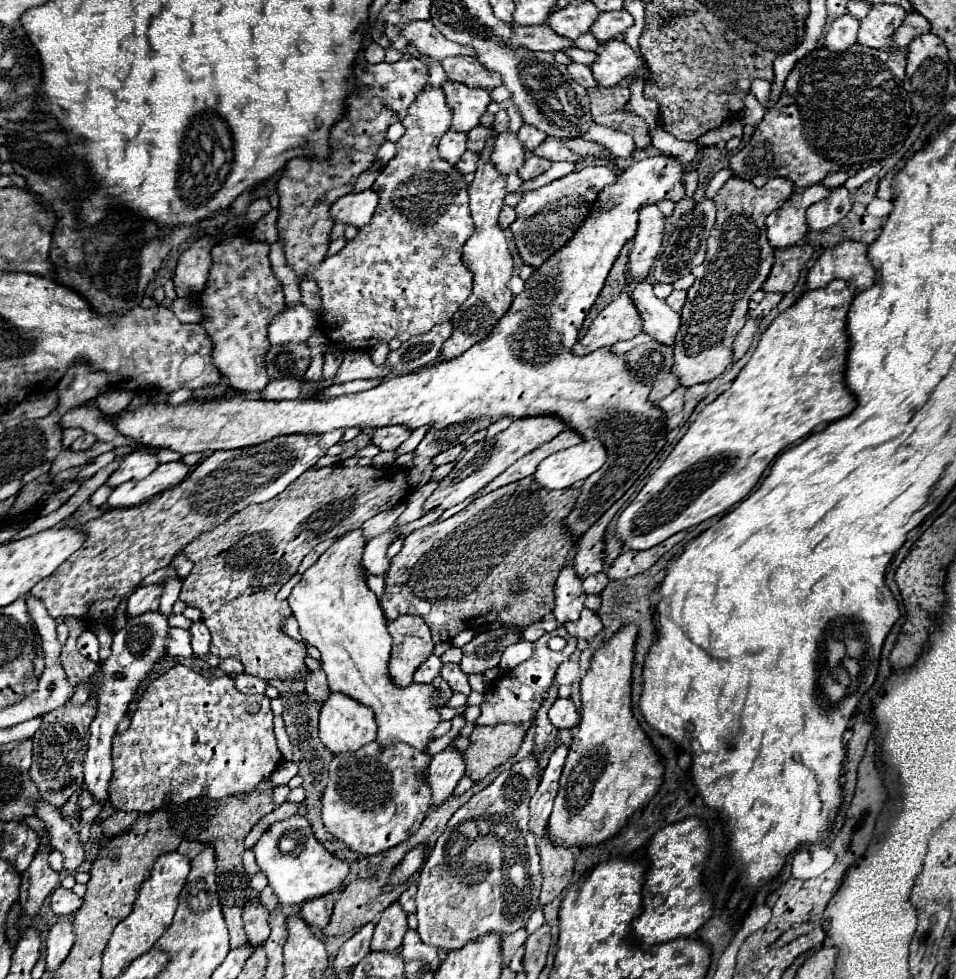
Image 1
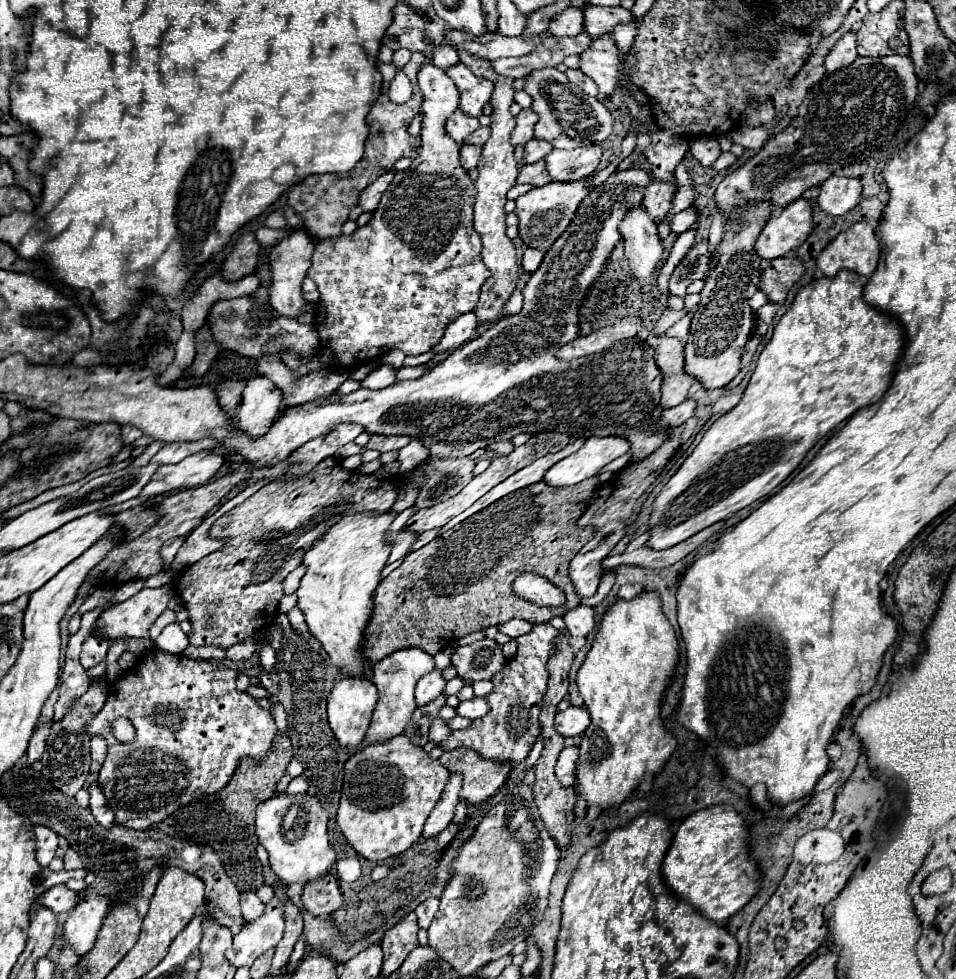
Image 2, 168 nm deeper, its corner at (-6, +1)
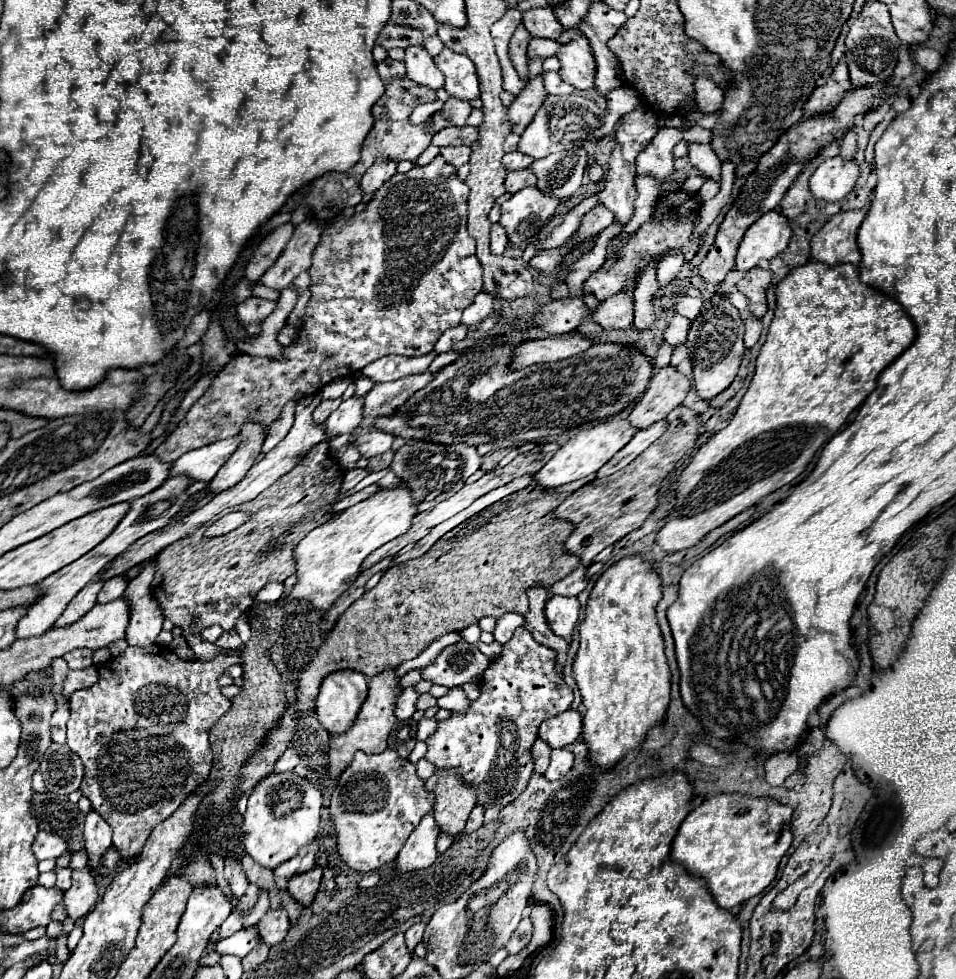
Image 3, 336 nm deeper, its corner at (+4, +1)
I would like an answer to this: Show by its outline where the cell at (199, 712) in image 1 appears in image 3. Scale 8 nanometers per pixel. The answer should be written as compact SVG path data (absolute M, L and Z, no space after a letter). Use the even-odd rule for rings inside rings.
M162 644L148 648L128 646L122 654L98 666L98 682L94 686L72 694L68 748L76 752L84 764L80 792L92 802L92 810L102 814L110 824L114 848L124 860L136 860L154 826L172 816L186 796L208 780L212 768L208 732L230 708L230 700L220 692L218 678L236 662L240 662L240 658L234 654L222 654L208 662L200 662L182 660Z

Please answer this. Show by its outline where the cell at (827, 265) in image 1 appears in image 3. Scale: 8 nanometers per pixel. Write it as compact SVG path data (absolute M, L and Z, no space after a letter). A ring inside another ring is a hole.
M846 210L834 214L812 236L812 258L822 260L828 266L850 262L860 264L860 250L856 246L856 234L864 220L864 210Z

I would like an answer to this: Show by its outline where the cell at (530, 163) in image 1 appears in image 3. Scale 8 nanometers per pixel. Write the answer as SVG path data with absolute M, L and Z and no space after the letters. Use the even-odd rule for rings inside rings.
M516 170L516 172L508 172L506 176L506 192L516 194L518 190L526 188L526 186L536 186L536 176L532 170Z

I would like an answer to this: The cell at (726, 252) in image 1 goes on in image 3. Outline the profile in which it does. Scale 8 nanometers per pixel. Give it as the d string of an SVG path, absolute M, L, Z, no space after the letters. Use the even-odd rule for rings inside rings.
M716 294L708 302L704 302L700 316L696 322L692 322L692 328L688 332L688 352L694 366L694 388L704 400L712 400L722 390L726 390L742 364L744 356L744 322L740 318L740 312L728 302L726 296Z

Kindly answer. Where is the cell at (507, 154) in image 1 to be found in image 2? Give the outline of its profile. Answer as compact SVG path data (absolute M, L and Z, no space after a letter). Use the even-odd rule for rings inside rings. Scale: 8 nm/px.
M522 110L516 116L516 128L510 134L510 144L516 146L524 146L530 138L534 138L534 124L536 124L536 114L532 110Z

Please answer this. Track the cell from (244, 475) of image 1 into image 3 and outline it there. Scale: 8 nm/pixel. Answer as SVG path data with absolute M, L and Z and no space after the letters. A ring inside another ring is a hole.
M350 398L344 400L338 410L334 410L330 414L330 418L324 422L326 424L326 432L330 436L340 436L340 434L352 434L356 430L356 426L362 420L362 406L364 406L364 398Z

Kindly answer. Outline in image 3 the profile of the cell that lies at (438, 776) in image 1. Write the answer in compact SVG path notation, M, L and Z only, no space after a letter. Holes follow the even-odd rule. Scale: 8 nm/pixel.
M432 812L418 824L418 828L410 834L406 844L402 846L398 858L396 858L396 874L424 870L434 864L438 852L436 852L436 838L438 838L438 826L432 818Z

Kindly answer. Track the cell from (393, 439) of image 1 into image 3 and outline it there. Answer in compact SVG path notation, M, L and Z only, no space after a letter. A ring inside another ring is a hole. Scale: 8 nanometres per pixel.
M374 428L374 430L358 436L354 440L354 446L358 448L358 452L364 458L372 458L372 456L380 456L386 450L390 450L392 440L394 440L394 434L388 434L388 432L382 432L382 430Z

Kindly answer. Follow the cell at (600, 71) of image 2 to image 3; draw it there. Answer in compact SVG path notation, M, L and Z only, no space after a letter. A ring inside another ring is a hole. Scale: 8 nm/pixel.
M584 36L564 44L558 50L560 60L560 78L568 84L572 84L576 90L590 90L594 86L594 74L596 74L596 62L590 50L590 44Z

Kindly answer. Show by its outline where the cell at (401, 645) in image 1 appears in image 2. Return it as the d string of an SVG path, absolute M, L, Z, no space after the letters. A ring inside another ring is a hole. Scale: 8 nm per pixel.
M404 648L404 650L396 650L392 656L384 656L384 660L380 660L380 664L374 666L374 674L372 674L372 682L378 688L378 704L372 716L372 724L368 728L368 734L364 738L364 744L374 744L380 740L388 740L396 734L404 732L406 722L410 720L412 712L416 710L416 700L414 700L414 688L420 676L428 674L430 670L434 670L434 658L428 656L428 652L420 650L420 648Z

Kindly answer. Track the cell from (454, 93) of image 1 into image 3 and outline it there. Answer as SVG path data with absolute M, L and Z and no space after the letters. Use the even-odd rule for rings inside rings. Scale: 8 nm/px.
M444 48L434 58L434 62L446 76L444 88L450 96L456 96L460 100L474 100L480 96L476 68L468 56Z

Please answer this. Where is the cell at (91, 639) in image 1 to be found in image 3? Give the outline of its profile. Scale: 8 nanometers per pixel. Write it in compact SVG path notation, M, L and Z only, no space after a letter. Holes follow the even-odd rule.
M72 650L72 652L68 652L64 658L68 660L68 668L90 668L90 666L94 666L92 664L92 650Z

